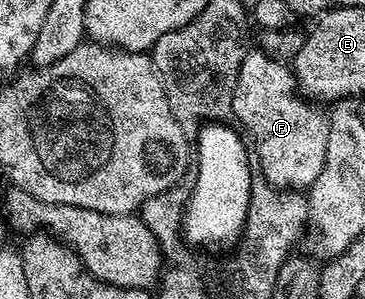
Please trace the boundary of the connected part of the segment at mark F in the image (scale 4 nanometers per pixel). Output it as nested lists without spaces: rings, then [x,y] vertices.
[[[259,51],[245,53],[230,111],[240,120],[250,141],[252,136],[251,144],[258,155],[258,163],[262,163],[260,173],[275,189],[307,191],[318,175],[322,175],[329,114],[320,109],[323,108],[319,104],[301,94],[295,72],[285,62],[270,59],[270,55]]]

